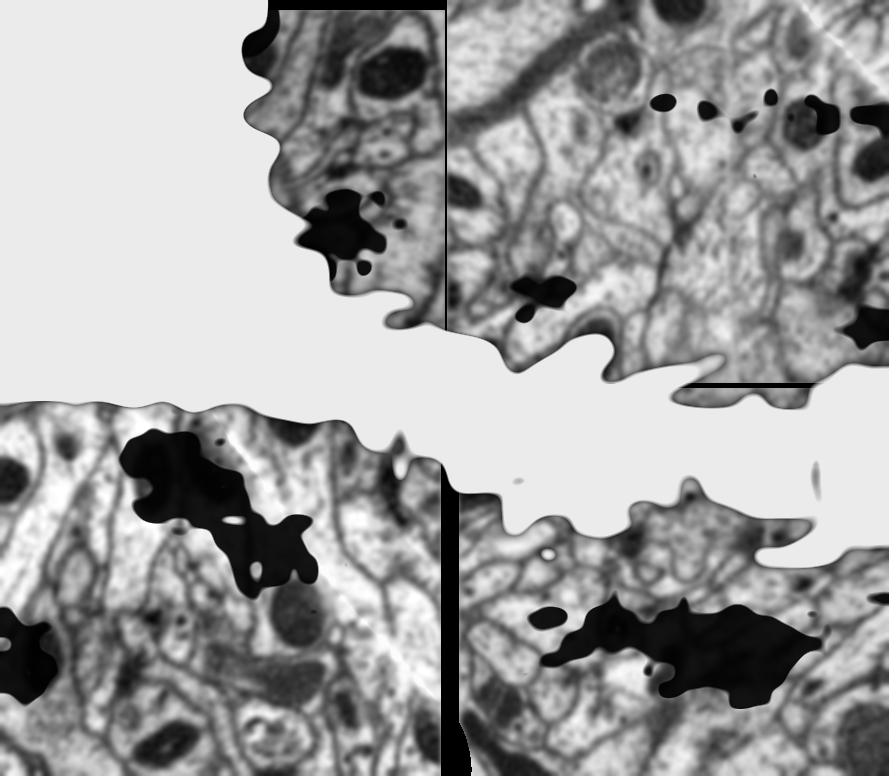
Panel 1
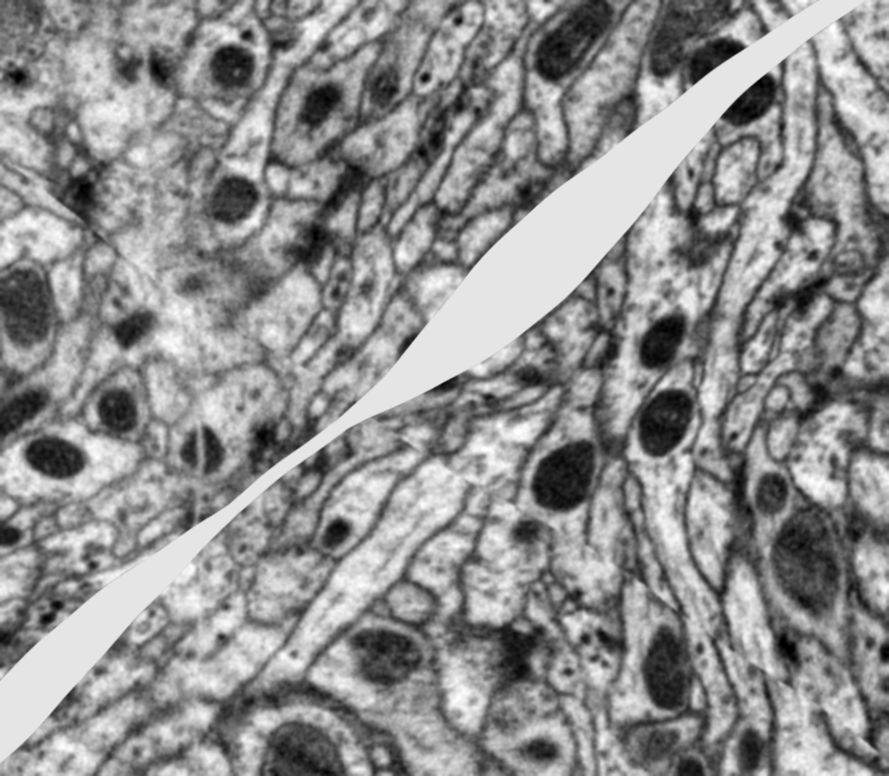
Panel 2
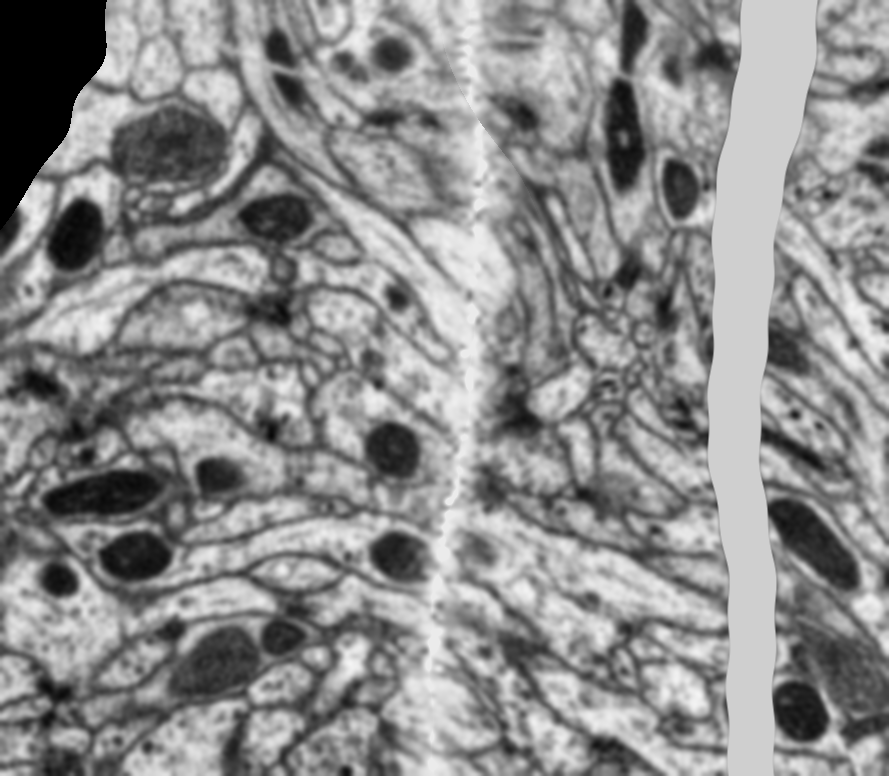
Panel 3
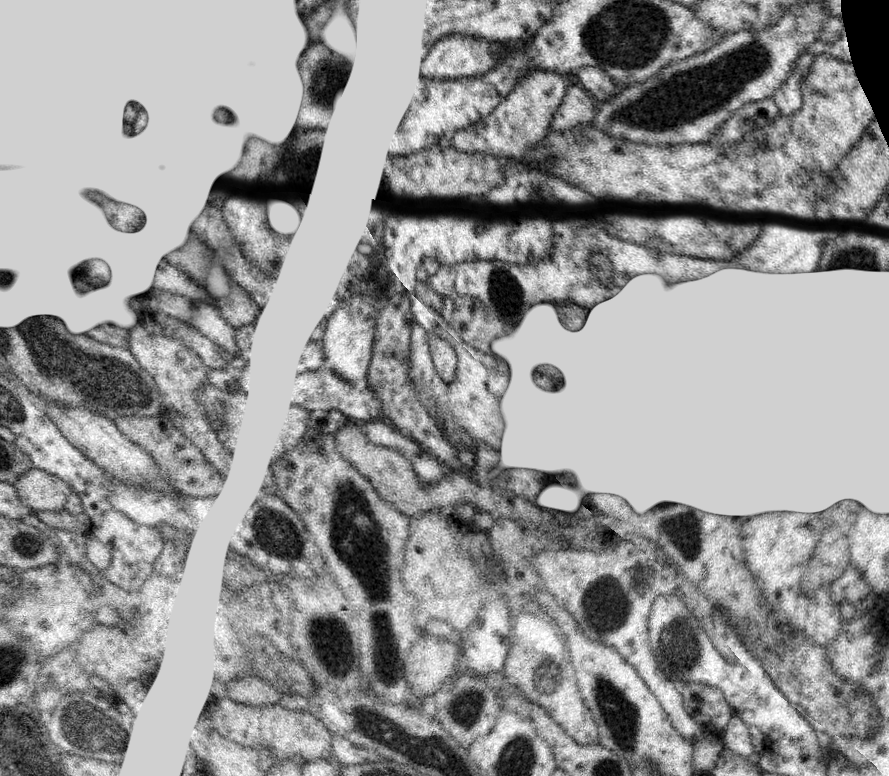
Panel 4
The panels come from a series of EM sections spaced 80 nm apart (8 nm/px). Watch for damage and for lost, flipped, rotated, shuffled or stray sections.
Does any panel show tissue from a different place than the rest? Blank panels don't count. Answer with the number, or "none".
none

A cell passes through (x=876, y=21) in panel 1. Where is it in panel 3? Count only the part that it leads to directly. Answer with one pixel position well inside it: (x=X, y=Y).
(x=880, y=289)

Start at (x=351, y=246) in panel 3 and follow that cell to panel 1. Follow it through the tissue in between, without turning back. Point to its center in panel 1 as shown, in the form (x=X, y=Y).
(x=78, y=574)

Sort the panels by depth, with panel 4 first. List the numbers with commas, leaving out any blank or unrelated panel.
4, 3, 2, 1

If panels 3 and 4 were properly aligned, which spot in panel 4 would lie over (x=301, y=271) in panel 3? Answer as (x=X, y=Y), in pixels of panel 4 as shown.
(x=581, y=272)

